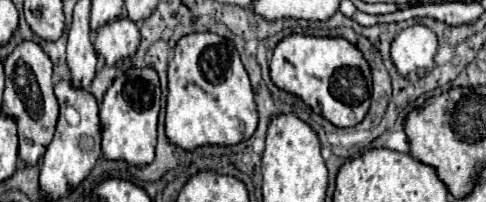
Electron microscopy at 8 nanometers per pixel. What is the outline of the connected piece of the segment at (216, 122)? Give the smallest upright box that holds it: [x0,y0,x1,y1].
[166,34,258,150]

